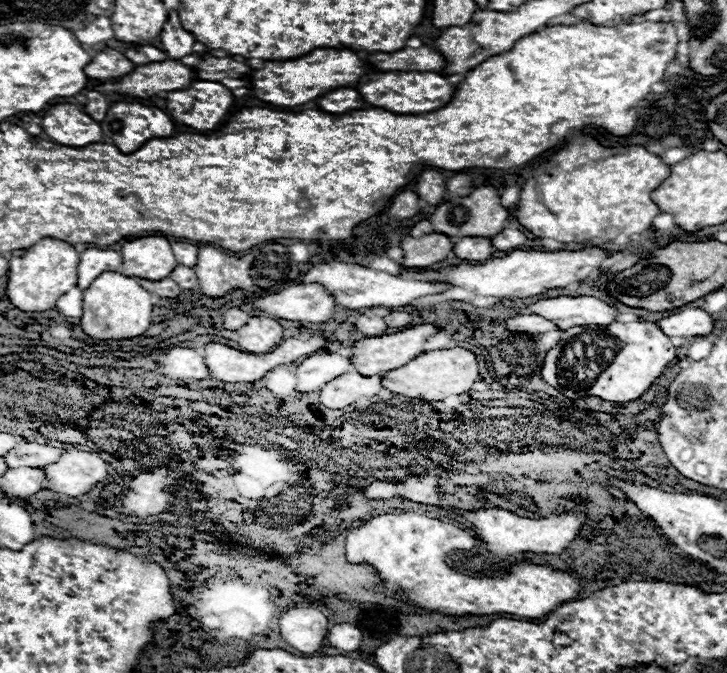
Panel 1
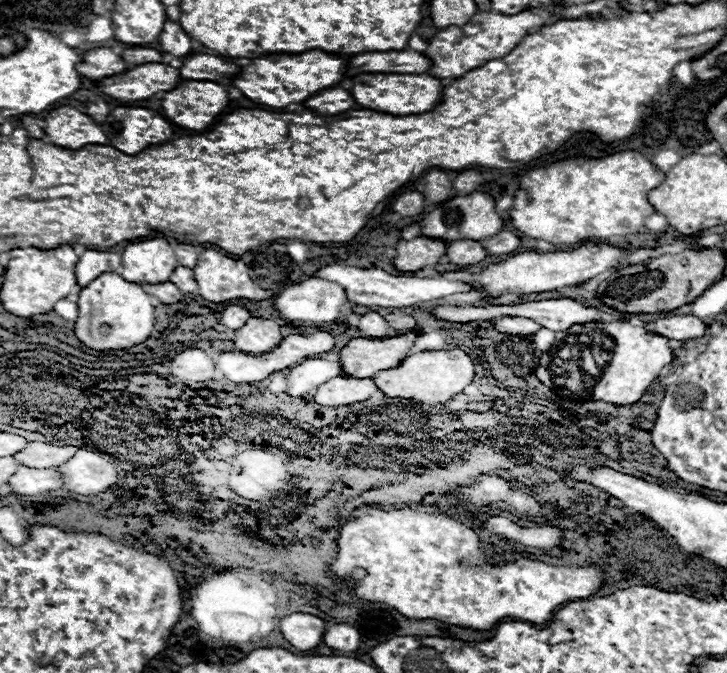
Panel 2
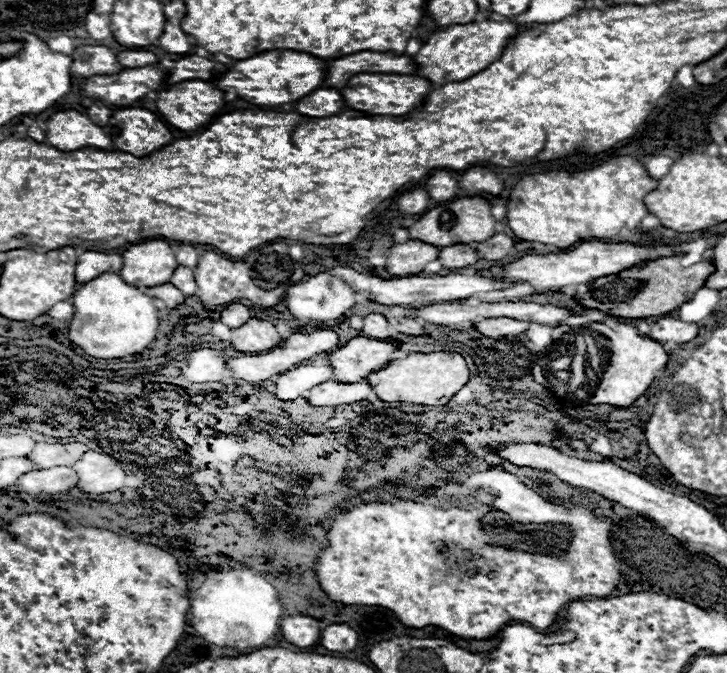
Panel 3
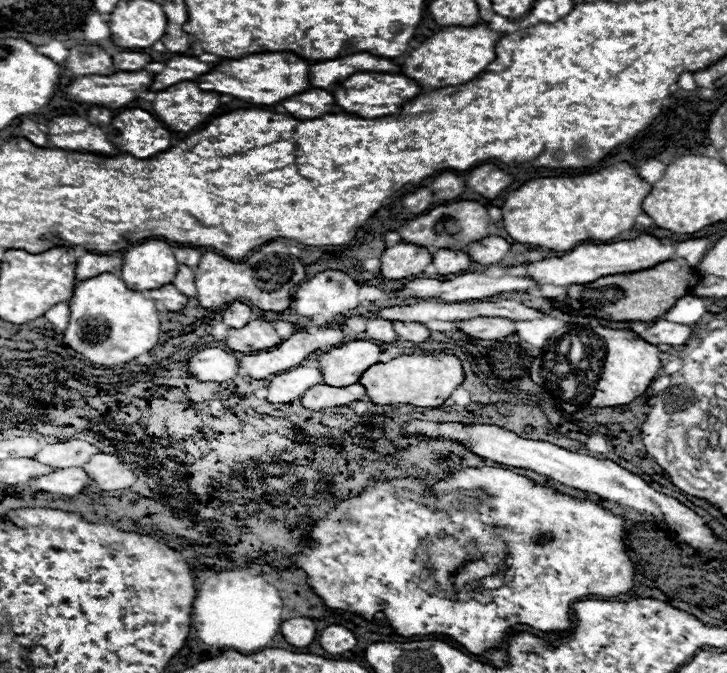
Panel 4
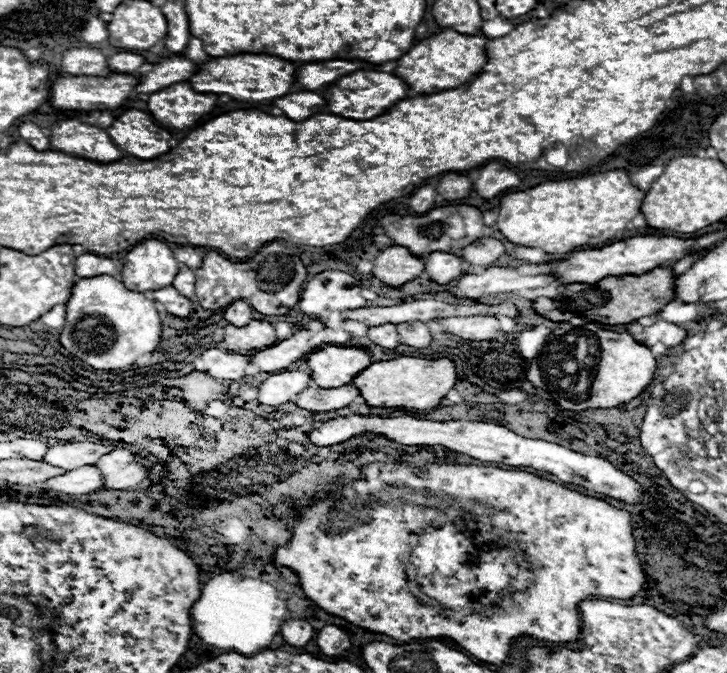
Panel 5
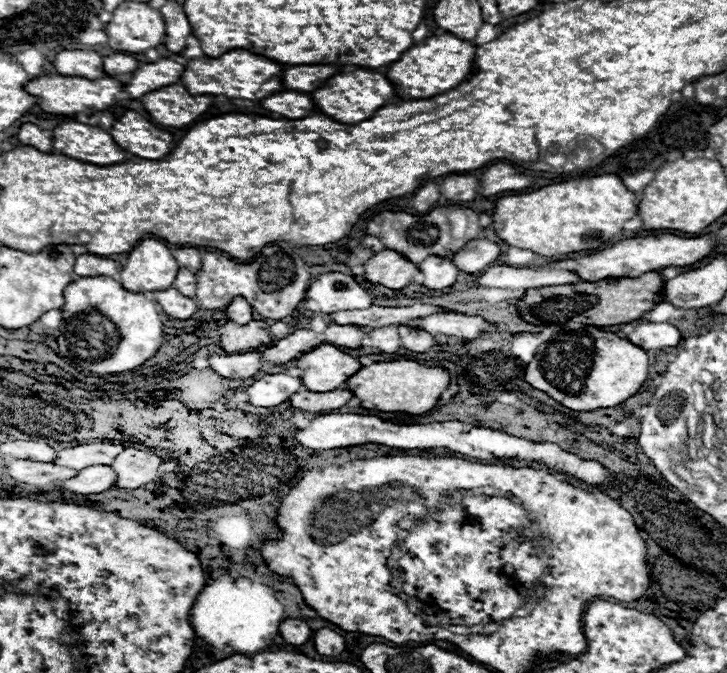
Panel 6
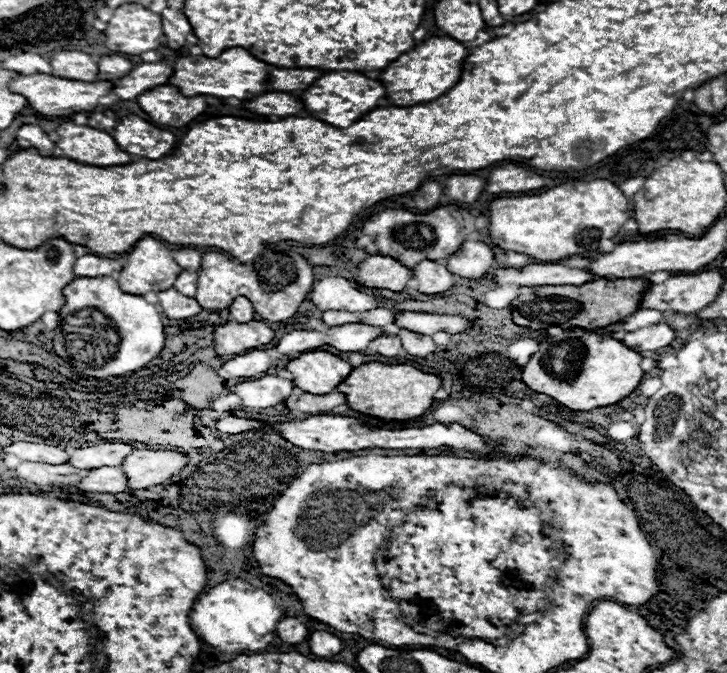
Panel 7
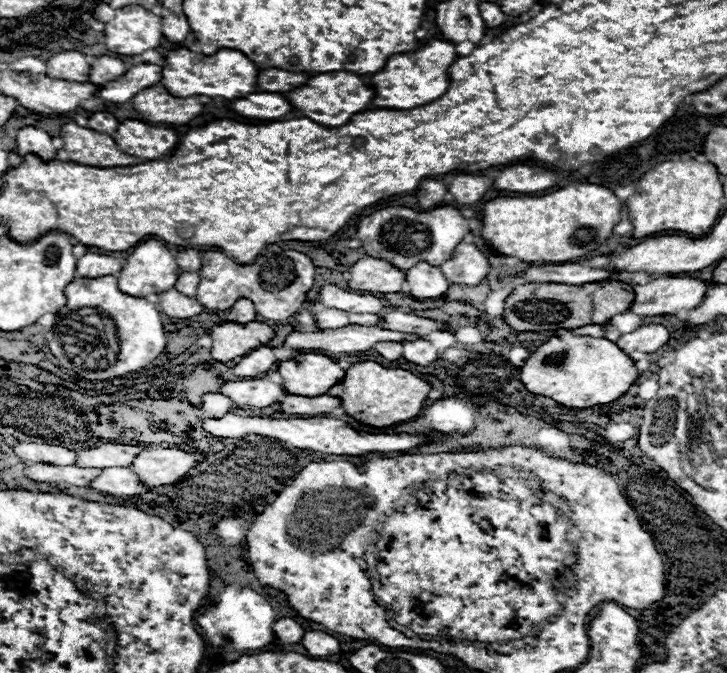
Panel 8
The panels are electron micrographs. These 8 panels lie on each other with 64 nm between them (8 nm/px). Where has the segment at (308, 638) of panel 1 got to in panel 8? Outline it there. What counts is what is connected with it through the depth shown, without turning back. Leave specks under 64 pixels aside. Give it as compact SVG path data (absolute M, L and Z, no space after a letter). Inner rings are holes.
M282 618L274 624L274 634L280 638L280 642L284 644L294 644L294 642L300 642L302 636L304 636L304 628L292 620L292 618Z

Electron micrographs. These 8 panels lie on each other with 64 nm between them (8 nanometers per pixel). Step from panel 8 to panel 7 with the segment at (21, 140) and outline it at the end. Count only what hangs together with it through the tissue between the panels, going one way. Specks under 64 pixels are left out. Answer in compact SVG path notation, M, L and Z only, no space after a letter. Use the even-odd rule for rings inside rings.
M24 124L18 130L16 136L16 144L20 150L28 150L28 148L36 148L42 156L52 156L54 154L54 142L48 138L48 134L34 124Z

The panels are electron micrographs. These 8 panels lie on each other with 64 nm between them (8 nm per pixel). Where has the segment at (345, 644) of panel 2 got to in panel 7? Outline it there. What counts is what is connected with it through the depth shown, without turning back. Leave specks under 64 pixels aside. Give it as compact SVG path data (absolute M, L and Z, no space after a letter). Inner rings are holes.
M324 630L312 632L308 636L308 646L310 646L310 652L316 656L334 656L342 650L340 638L336 638L330 632L324 632Z

